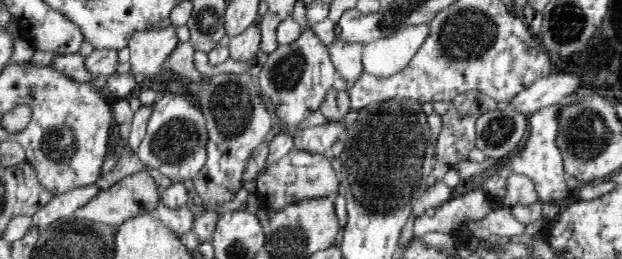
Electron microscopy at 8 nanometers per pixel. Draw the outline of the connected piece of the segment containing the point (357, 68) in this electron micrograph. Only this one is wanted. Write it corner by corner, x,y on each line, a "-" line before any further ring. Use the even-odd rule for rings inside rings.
336,37
327,46
327,49
335,66
336,75
347,81
347,91
349,91
364,72
362,62
364,45
361,43
347,43
340,37

